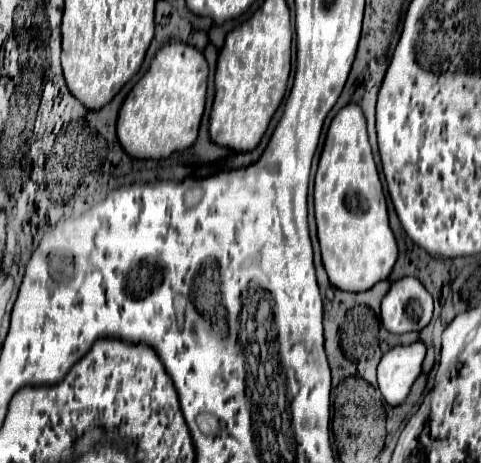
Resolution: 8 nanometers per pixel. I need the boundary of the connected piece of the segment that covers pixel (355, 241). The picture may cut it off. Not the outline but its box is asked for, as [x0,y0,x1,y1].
[314,103,398,293]

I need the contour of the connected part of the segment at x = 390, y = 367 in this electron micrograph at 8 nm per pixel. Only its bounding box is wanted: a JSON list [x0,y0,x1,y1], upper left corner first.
[378,341,426,405]

